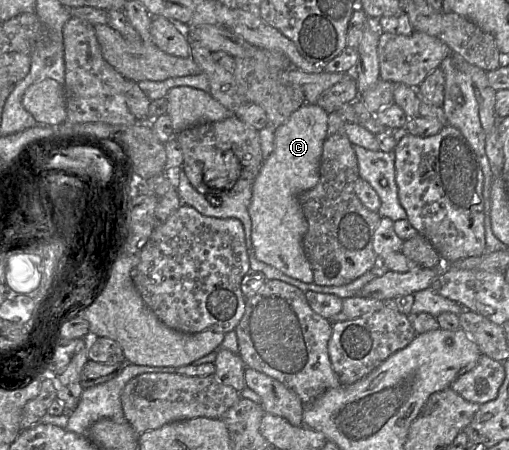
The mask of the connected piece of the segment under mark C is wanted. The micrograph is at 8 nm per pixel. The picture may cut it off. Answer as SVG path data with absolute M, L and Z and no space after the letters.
M304 103L284 124L276 127L273 151L264 160L253 183L249 205L252 220L251 242L255 257L305 283L313 282L313 271L303 247L308 222L298 196L319 182L328 114L318 104Z

